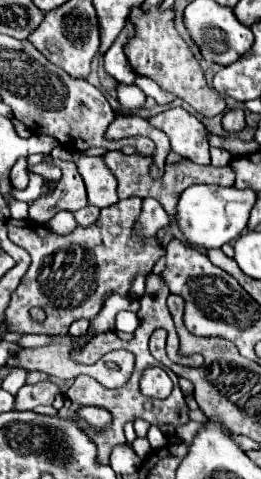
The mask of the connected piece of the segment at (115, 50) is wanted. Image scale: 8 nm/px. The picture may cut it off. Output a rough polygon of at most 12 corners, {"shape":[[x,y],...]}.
{"shape":[[128,22],[104,54],[104,70],[120,84],[134,84],[124,44],[134,36]]}

